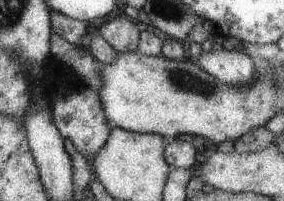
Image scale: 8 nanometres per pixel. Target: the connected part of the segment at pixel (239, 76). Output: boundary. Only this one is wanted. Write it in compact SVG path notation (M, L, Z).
M220 46L206 52L200 52L196 64L216 78L220 84L228 86L246 86L256 78L258 62L253 62L244 50L225 50Z

